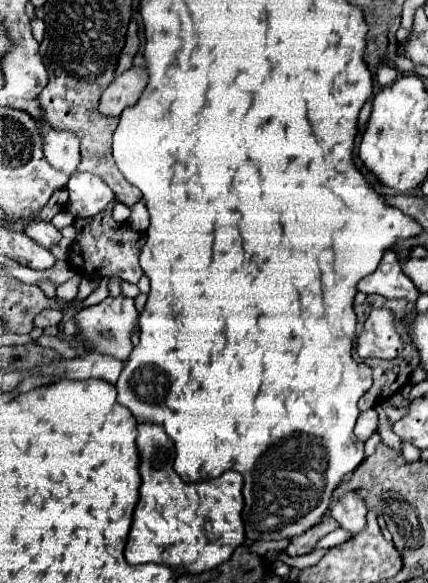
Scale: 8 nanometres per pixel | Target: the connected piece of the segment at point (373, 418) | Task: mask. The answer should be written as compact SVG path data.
M370 408L370 410L362 412L358 416L358 422L356 422L356 428L354 428L358 440L368 440L372 436L372 432L376 430L376 426L378 426L378 414L376 414L376 410Z

